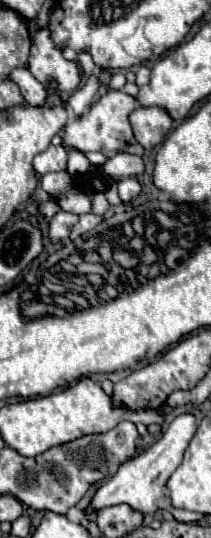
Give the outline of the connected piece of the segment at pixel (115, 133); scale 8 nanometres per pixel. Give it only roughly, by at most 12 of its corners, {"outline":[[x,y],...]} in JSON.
{"outline":[[108,91],[62,139],[86,153],[144,155],[128,115],[136,99]]}

